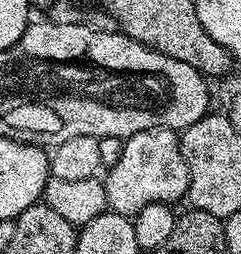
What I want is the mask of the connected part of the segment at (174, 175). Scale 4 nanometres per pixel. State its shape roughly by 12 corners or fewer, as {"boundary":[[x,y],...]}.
{"boundary":[[136,132],[104,181],[109,207],[132,218],[189,190],[178,133]]}

